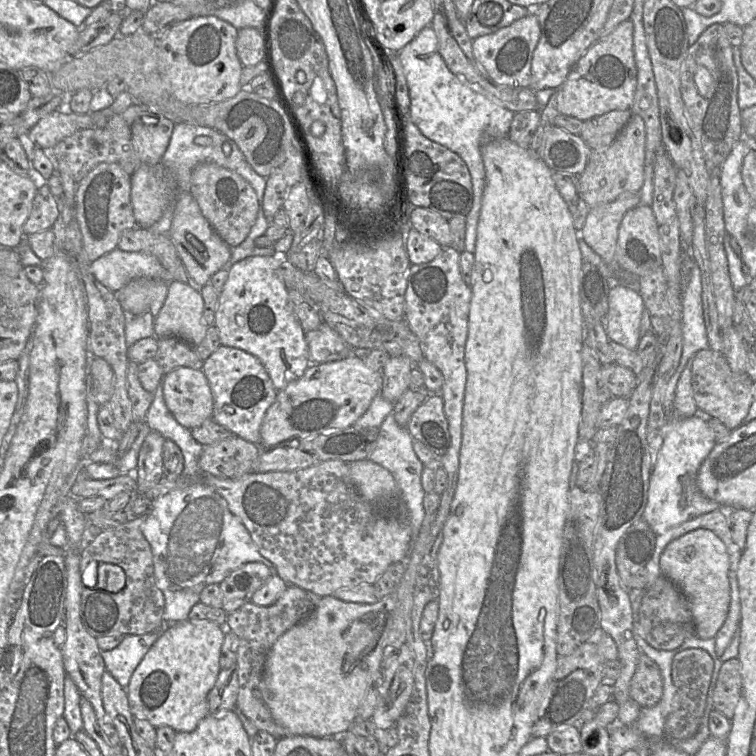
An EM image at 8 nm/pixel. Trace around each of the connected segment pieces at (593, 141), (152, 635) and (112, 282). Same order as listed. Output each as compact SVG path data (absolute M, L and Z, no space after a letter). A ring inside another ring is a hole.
M614 110L583 121L579 134L588 147L600 151L612 144L632 115L629 110Z
M159 630L142 635L125 635L114 649L100 650L106 671L110 672L124 689L127 689L133 672L158 636Z
M119 248L91 262L90 271L113 292L138 278L160 278L166 283L174 280L155 256L144 252L122 251Z

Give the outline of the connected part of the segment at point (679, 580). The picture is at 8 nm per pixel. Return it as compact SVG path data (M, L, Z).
M698 528L671 541L660 557L661 577L670 580L687 599L695 624L695 637L715 638L730 605L729 554L711 530Z

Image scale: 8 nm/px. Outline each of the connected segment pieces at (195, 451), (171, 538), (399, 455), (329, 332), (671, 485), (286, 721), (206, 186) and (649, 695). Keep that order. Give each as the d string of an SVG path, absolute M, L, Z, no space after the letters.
M165 374L153 393L153 401L146 414L146 423L151 431L170 439L181 449L184 457L183 475L194 478L201 475L198 461L204 446L197 442L191 430L180 425L168 410L163 395L163 381Z
M195 483L157 497L150 512L140 518L141 531L153 554L156 585L165 598L164 626L188 620L192 607L200 601L203 588L209 584L220 585L231 572L245 563L263 563L277 575L275 565L260 554L242 521L230 511L227 501L203 483Z
M390 414L381 424L375 448L368 454L368 459L386 468L394 477L400 491L400 499L404 507L412 533L418 532L425 518L423 499L426 492L422 488L421 475L424 464L419 460L413 449L414 438L407 427L400 427L393 414Z
M324 322L316 329L305 333L305 340L310 364L337 361L353 355L351 346Z
M701 415L669 417L663 427L660 449L654 458L648 501L642 518L656 535L661 535L669 528L689 519L723 507L705 496L696 482L700 465L716 443L713 430Z
M396 591L373 604L361 604L345 602L333 595L323 596L319 599L315 611L304 621L298 623L287 632L285 632L274 643L270 649L262 679L261 698L270 710L274 720L288 730L292 735L308 735L313 737L342 736L348 731L357 716L357 709L364 699L371 686L375 686L378 676L381 676L381 662L384 650L387 647L387 638L389 637L390 628L394 621L395 609L397 606Z
M202 163L192 172L190 193L212 228L230 247L240 245L247 238L257 218L258 198L241 175L214 163Z
M640 654L629 686L629 696L640 707L656 705L663 693L662 674L657 664L645 654Z

